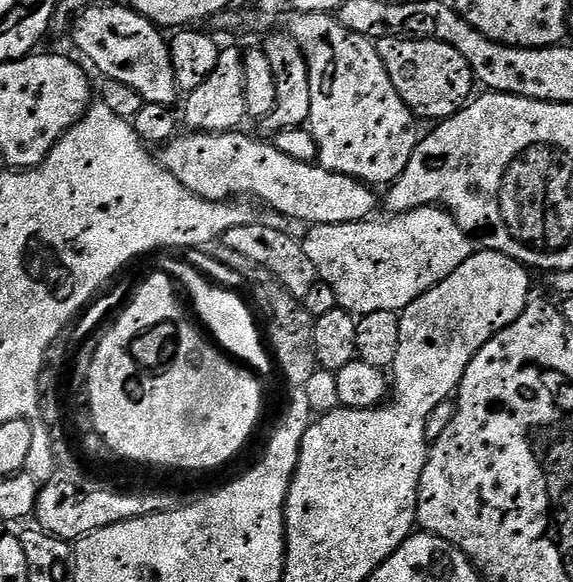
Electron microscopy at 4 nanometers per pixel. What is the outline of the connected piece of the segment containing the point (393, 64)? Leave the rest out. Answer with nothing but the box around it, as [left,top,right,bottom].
[377,37,473,118]

